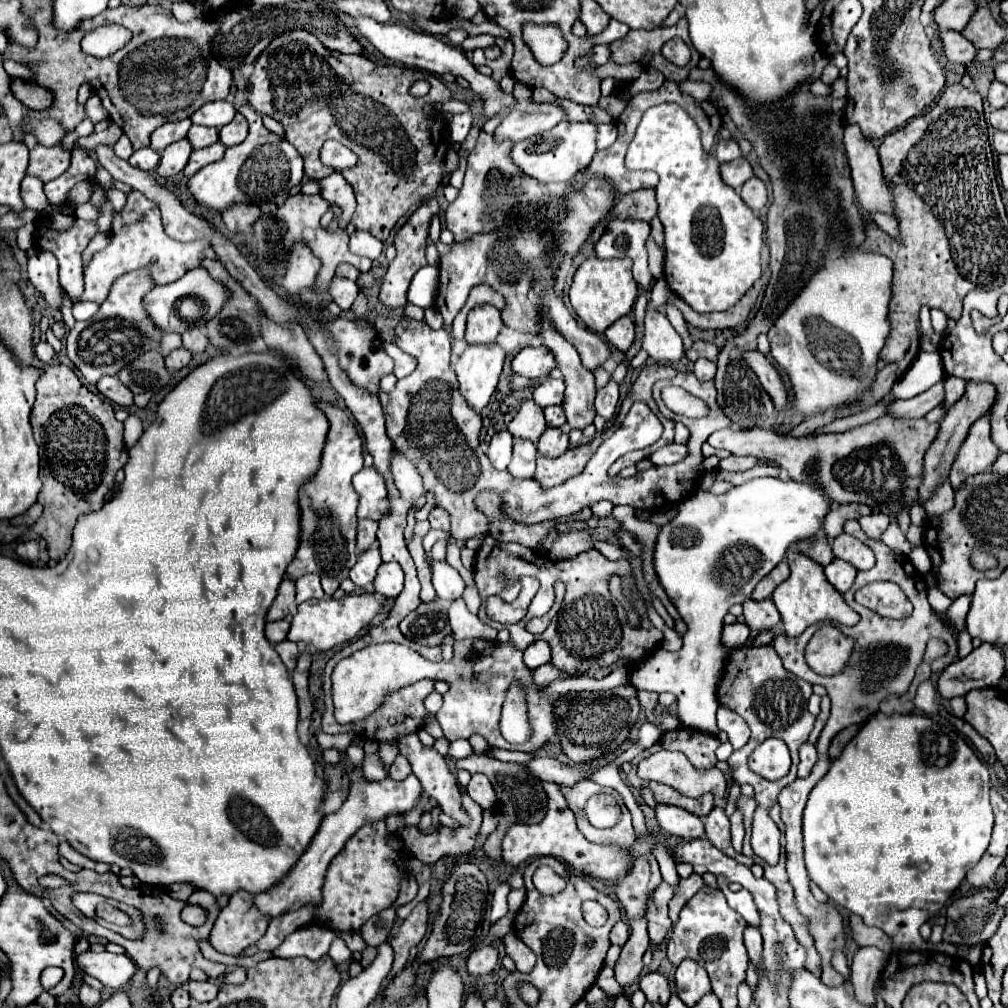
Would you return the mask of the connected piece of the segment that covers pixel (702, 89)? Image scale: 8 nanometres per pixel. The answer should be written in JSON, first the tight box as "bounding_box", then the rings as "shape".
{"bounding_box":[680,79,712,101],"shape":[[[686,79],[686,81],[680,83],[680,87],[682,87],[682,91],[692,93],[692,97],[698,99],[698,101],[710,99],[710,93],[712,93],[712,85],[704,83],[704,81],[690,81],[690,79]]]}

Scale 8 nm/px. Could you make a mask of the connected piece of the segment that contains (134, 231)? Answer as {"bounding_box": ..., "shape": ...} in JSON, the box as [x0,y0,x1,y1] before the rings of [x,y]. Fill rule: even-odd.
{"bounding_box":[82,191,216,303],"shape":[[[130,191],[124,209],[114,211],[108,247],[93,255],[92,261],[88,263],[88,267],[84,271],[84,295],[82,295],[82,299],[102,303],[108,297],[112,283],[120,275],[142,269],[142,267],[150,267],[156,285],[172,283],[172,281],[180,279],[186,271],[200,267],[200,253],[202,253],[202,259],[208,255],[210,255],[210,259],[216,259],[208,239],[198,239],[192,243],[182,243],[182,241],[170,239],[162,229],[158,205],[150,199],[146,199],[142,193]]]}

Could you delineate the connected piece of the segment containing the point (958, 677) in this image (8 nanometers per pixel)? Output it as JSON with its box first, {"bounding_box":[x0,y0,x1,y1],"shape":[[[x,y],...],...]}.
{"bounding_box":[938,643,1006,699],"shape":[[[982,643],[968,657],[950,663],[942,671],[938,679],[938,693],[944,699],[952,699],[970,693],[972,689],[996,687],[1004,671],[1006,659],[1002,647]]]}

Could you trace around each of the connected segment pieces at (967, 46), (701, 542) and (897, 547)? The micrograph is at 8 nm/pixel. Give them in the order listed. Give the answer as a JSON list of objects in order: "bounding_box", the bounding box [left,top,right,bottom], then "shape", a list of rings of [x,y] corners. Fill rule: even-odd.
[{"bounding_box":[940,31,976,63],"shape":[[[942,31],[940,33],[942,43],[944,43],[944,53],[948,57],[948,61],[952,63],[970,63],[976,57],[976,47],[972,41],[968,41],[966,37],[962,37],[962,33],[958,31]]]},{"bounding_box":[630,477,830,735],"shape":[[[774,477],[748,481],[740,487],[734,487],[726,495],[712,495],[710,491],[698,489],[698,493],[694,493],[690,499],[678,505],[676,517],[660,527],[654,545],[654,569],[666,595],[670,597],[680,617],[688,625],[688,631],[683,636],[683,646],[680,651],[666,653],[661,646],[654,649],[652,655],[632,673],[630,677],[632,685],[636,689],[646,689],[656,693],[662,691],[674,693],[678,701],[678,719],[684,727],[718,735],[716,689],[718,683],[722,681],[726,659],[730,653],[726,645],[722,645],[724,615],[728,613],[730,605],[746,601],[746,597],[754,591],[756,583],[762,581],[780,563],[792,541],[806,539],[818,533],[820,521],[824,519],[828,509],[830,505],[826,501],[826,495],[818,487],[796,481],[782,481]]]},{"bounding_box":[880,517,912,555],"shape":[[[890,517],[890,525],[888,525],[888,529],[882,533],[880,541],[886,543],[886,545],[888,545],[892,551],[896,551],[896,553],[904,553],[904,555],[908,555],[910,549],[912,549],[910,543],[906,541],[906,537],[900,533],[898,523],[894,521],[894,517]]]}]

